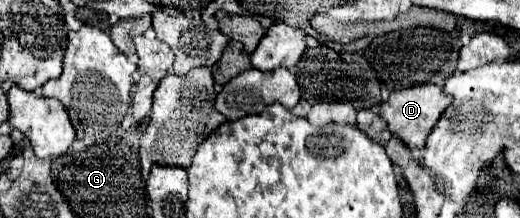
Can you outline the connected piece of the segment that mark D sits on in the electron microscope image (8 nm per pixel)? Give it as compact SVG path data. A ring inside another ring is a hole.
M423 83L423 85L392 91L389 101L383 103L379 111L381 111L381 117L387 121L391 133L397 133L409 145L411 155L415 159L421 159L423 145L431 129L435 127L435 121L439 121L439 117L443 115L443 109L447 109L449 105L451 105L451 95L443 93L443 89L433 83Z

